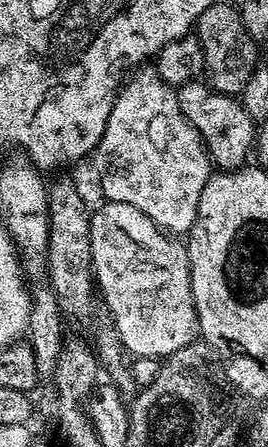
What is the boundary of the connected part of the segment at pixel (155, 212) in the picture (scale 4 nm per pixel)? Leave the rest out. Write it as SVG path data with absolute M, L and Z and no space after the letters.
M155 68L147 69L136 69L116 93L105 132L93 155L94 161L99 161L99 186L103 189L104 199L133 204L137 212L145 212L160 230L171 236L183 236L195 222L201 192L213 173L213 163L199 133L185 120L178 93L159 79Z

